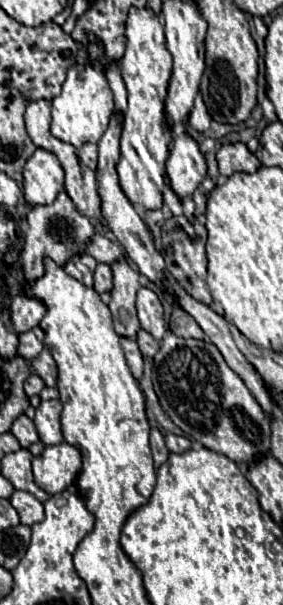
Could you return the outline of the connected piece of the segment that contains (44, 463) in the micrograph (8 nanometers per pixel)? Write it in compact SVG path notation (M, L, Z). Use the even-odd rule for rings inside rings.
M71 444L45 446L45 450L33 458L35 484L47 494L59 494L75 484L81 470L81 452Z

